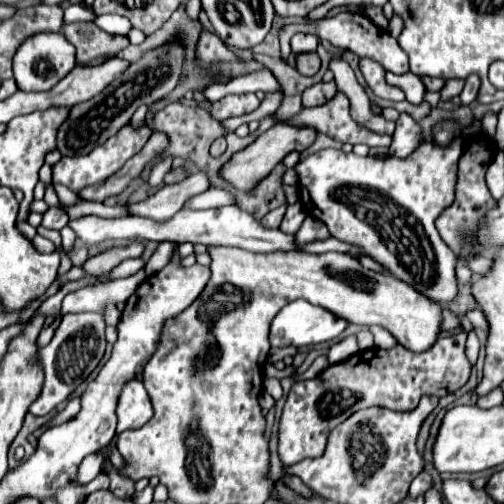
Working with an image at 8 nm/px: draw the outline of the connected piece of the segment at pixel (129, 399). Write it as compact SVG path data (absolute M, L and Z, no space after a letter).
M133 379L123 387L117 405L117 417L119 417L119 427L125 429L141 427L153 417L149 395L139 379Z

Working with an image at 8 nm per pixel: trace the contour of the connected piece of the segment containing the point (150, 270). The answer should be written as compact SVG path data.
M161 243L161 245L157 247L157 251L153 253L153 257L151 257L151 259L147 261L147 265L145 265L147 275L151 277L151 275L155 275L157 271L161 271L161 269L169 263L171 253L173 253L173 245L171 245L171 243Z

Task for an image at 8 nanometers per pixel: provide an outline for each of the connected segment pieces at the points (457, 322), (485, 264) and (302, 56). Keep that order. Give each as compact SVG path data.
M443 307L443 331L459 331L461 329L461 317L453 313L449 307Z
M475 256L471 261L469 261L469 267L473 274L485 275L490 272L493 265L493 260L488 258L483 258L480 256Z
M299 53L295 57L295 65L297 65L297 71L301 75L315 75L319 71L319 55L317 53Z

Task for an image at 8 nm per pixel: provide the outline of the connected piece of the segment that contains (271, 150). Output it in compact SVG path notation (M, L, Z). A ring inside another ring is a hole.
M277 123L267 133L263 133L255 143L251 143L243 151L233 153L231 159L221 165L219 177L223 181L231 183L237 191L253 193L255 185L259 185L259 181L263 181L263 177L267 177L267 173L271 173L271 169L275 169L275 165L279 165L287 153L303 151L305 147L309 147L313 143L313 139L315 139L315 129L309 129L309 127L307 129L297 129L297 127L291 127L291 125Z

